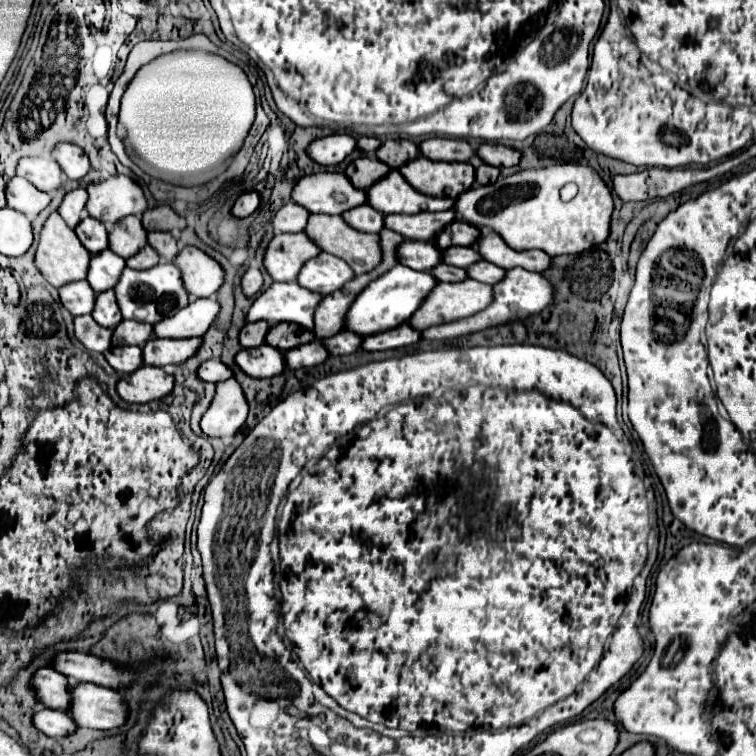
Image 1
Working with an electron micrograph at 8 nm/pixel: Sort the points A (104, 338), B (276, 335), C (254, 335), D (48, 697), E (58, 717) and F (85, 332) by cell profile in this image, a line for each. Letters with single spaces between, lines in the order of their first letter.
A F
B
C
D
E

